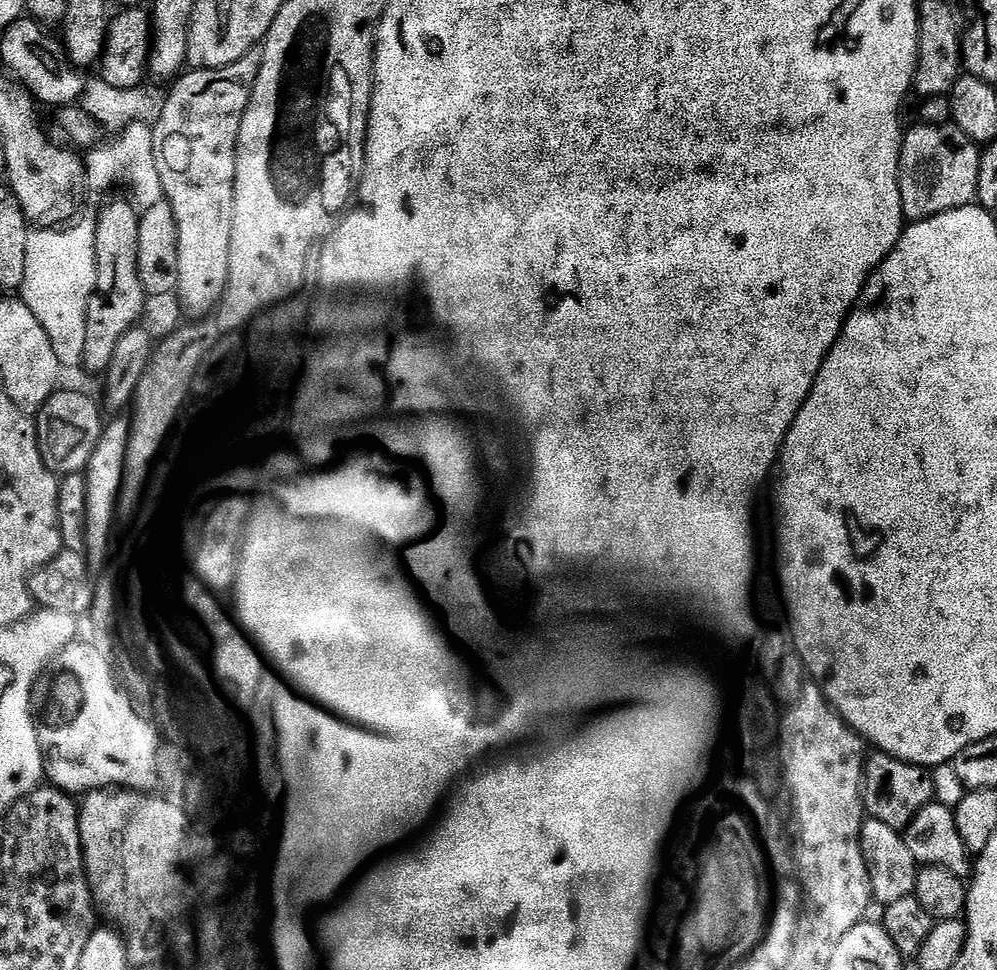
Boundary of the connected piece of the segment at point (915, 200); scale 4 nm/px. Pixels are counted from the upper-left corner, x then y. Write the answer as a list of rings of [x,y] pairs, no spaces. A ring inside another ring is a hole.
[[[955,123],[926,124],[907,129],[902,153],[906,216],[909,221],[928,220],[937,212],[964,208],[980,191],[981,145],[971,140]]]

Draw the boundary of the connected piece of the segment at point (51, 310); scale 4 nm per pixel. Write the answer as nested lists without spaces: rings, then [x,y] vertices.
[[[72,226],[42,228],[27,233],[24,242],[24,279],[19,295],[24,305],[38,318],[56,355],[57,365],[81,367],[82,337],[84,335],[84,306],[92,293],[94,278],[93,229],[68,228]]]

